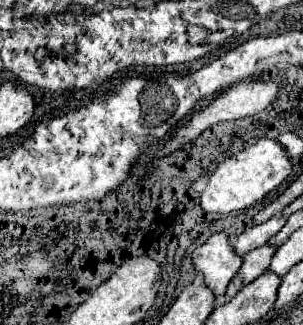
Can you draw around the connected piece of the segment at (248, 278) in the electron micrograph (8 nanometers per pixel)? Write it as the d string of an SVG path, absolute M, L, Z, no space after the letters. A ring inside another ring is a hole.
M261 246L261 248L255 248L251 250L249 254L243 256L243 266L239 268L239 272L235 274L235 278L229 282L227 286L227 292L225 292L225 300L231 300L245 284L253 282L255 278L259 278L267 268L269 268L269 262L275 254L275 246Z

